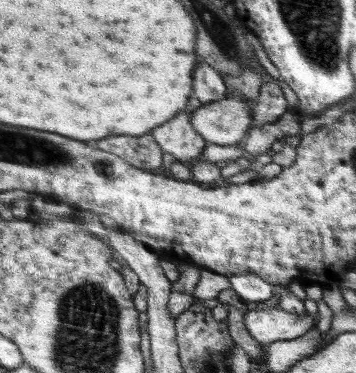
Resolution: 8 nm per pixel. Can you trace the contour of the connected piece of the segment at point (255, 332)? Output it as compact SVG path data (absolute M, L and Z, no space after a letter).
M274 307L265 310L250 310L245 315L244 323L250 335L265 347L273 341L302 337L315 327L318 319L318 315L314 317L307 312L288 313L282 308Z

